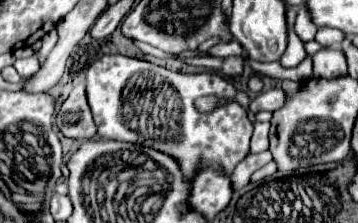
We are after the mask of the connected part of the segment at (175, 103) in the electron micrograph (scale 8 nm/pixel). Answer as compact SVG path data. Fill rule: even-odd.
M103 55L97 59L87 73L87 99L93 111L93 119L99 129L101 139L117 139L117 141L129 141L129 143L139 143L145 147L159 149L171 157L175 157L183 169L183 173L193 179L197 169L209 167L215 163L221 163L225 173L233 173L235 165L245 159L249 153L249 139L253 133L253 125L247 117L247 111L231 99L231 103L215 109L213 113L199 113L195 109L195 99L203 95L219 95L219 97L235 97L237 89L233 83L223 79L217 73L195 73L195 75L185 75L185 73L175 73L169 69L163 69L159 65L125 57L125 55Z

